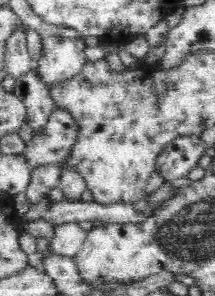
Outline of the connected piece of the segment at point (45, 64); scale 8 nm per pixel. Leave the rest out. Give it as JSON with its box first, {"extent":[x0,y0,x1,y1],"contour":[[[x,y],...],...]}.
{"extent":[36,36,87,88],"contour":[[[48,36],[42,39],[42,54],[36,64],[36,75],[44,86],[52,88],[72,80],[87,61],[84,55],[86,48],[84,38]]]}

